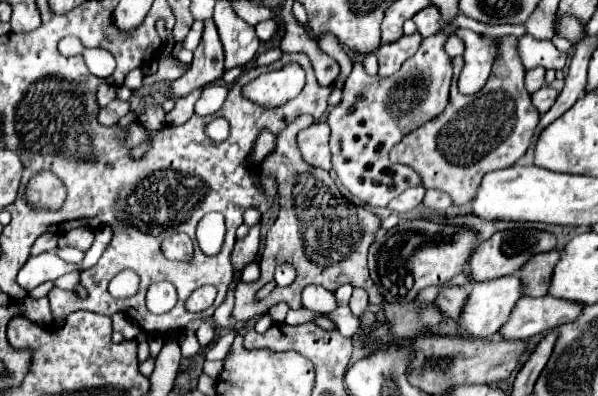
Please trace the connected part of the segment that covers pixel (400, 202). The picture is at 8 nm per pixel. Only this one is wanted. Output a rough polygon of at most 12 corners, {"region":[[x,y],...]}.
{"region":[[424,186],[408,188],[390,200],[392,214],[404,214],[420,206]]}

